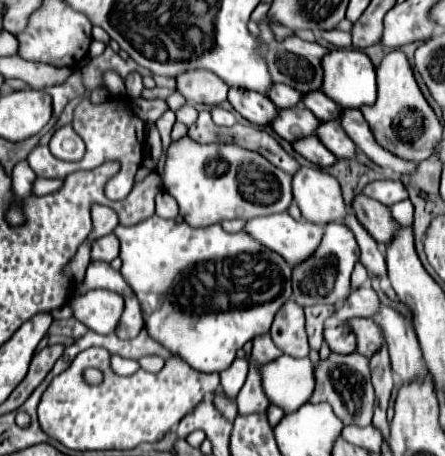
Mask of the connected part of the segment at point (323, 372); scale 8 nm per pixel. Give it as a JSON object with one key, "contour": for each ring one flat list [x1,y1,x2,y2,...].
{"contour":[[359,352,353,354,331,354,327,360,321,360,319,366,315,368,315,392,311,396,311,402,329,402,333,406,333,412,337,418,349,426,369,426,373,418,373,386,371,386,371,374,369,374,369,360,361,356]]}

